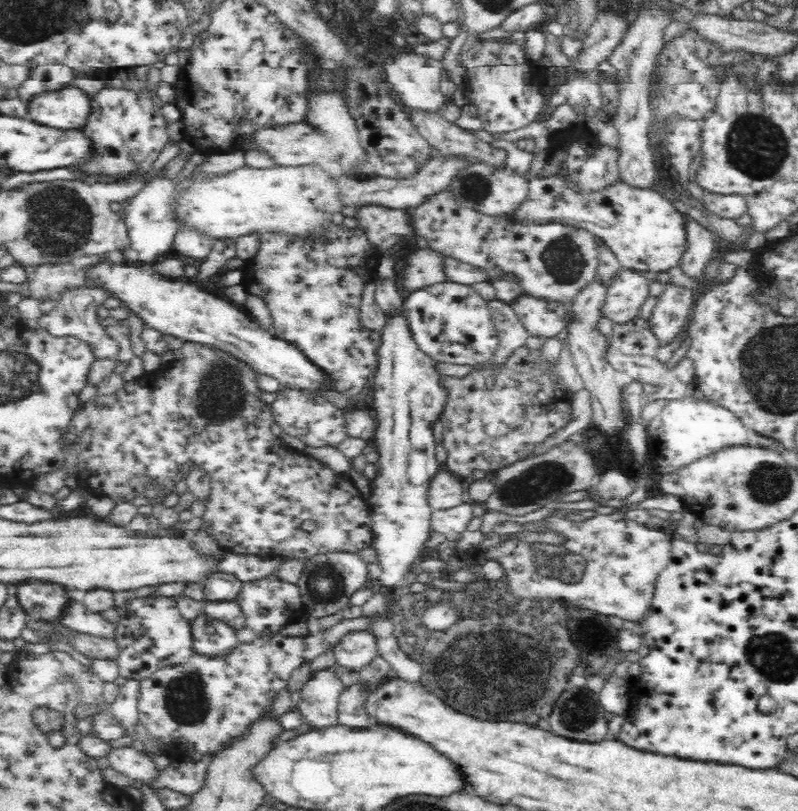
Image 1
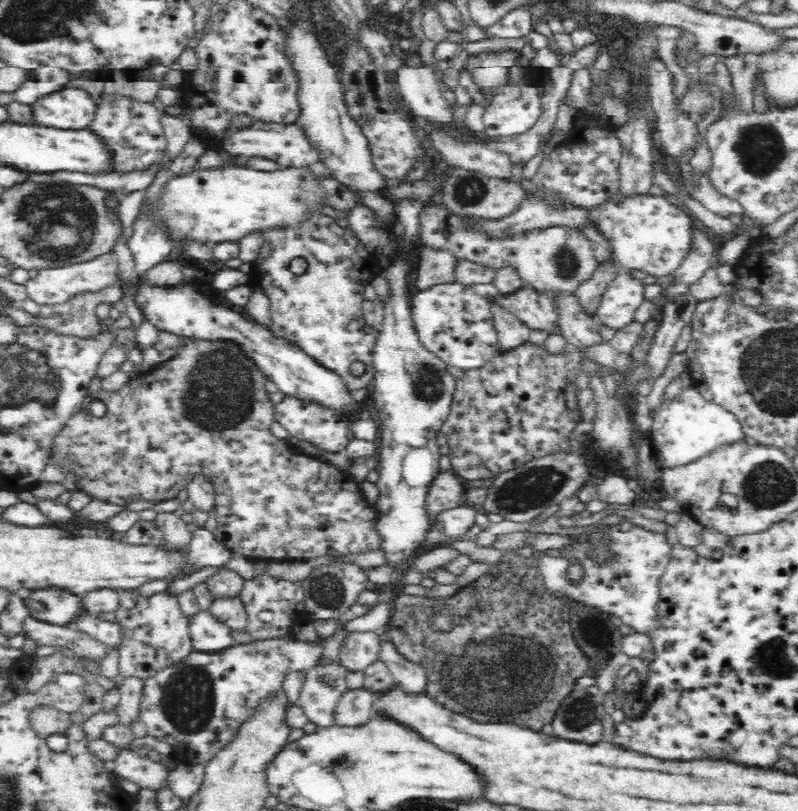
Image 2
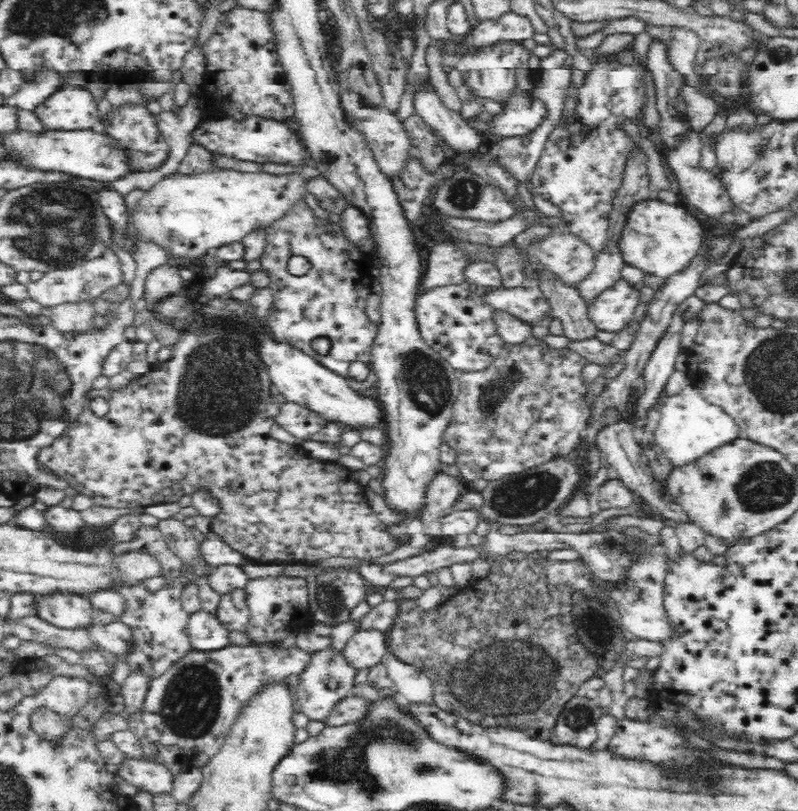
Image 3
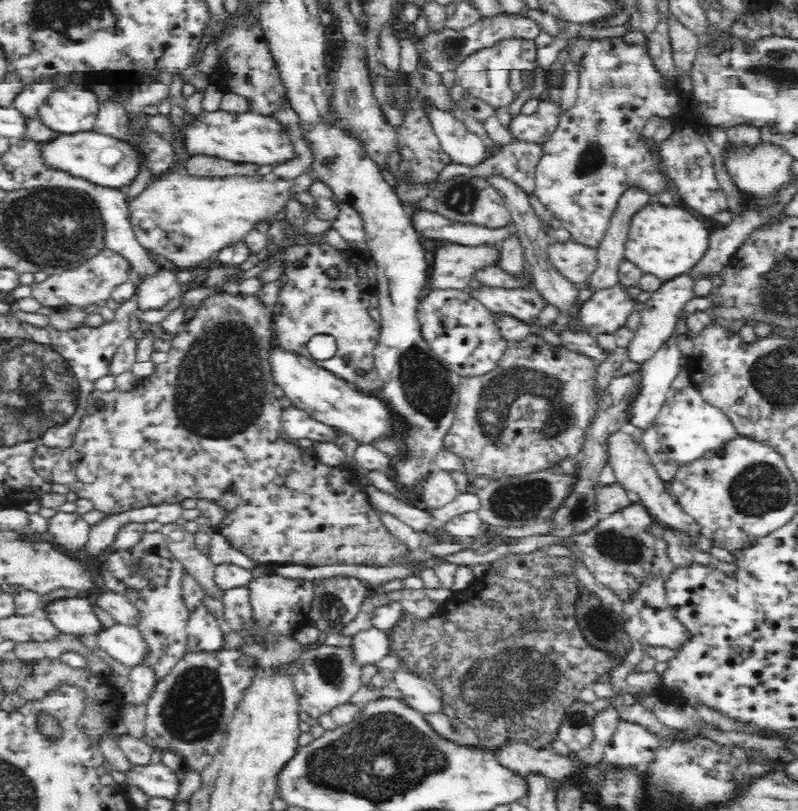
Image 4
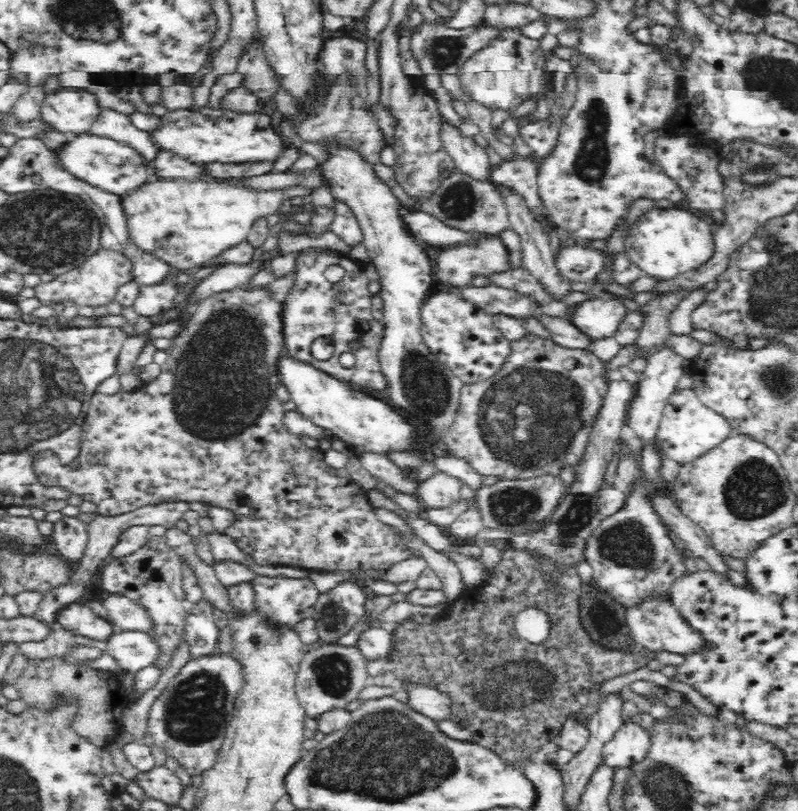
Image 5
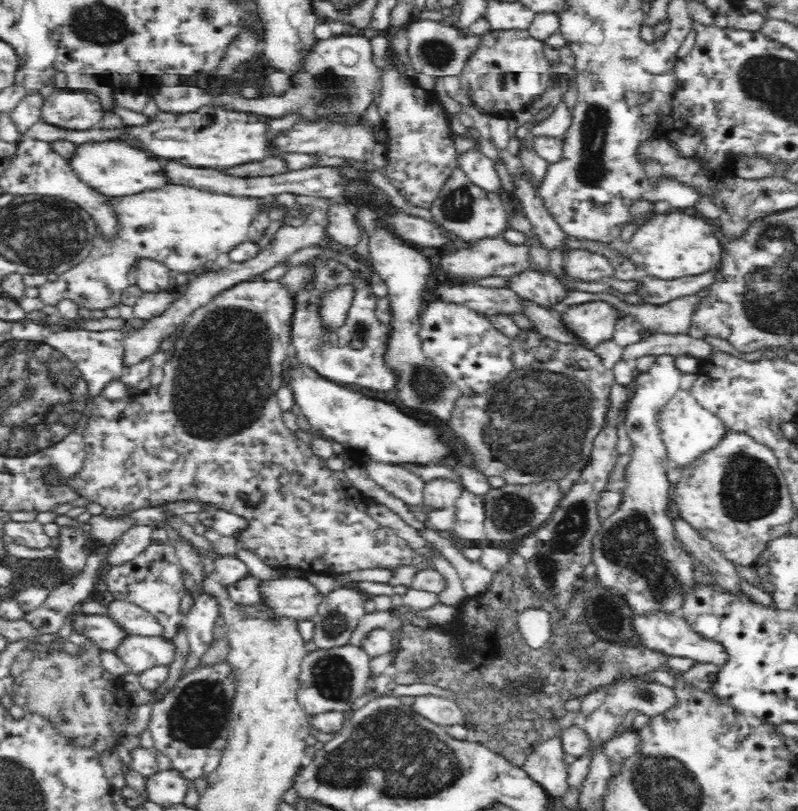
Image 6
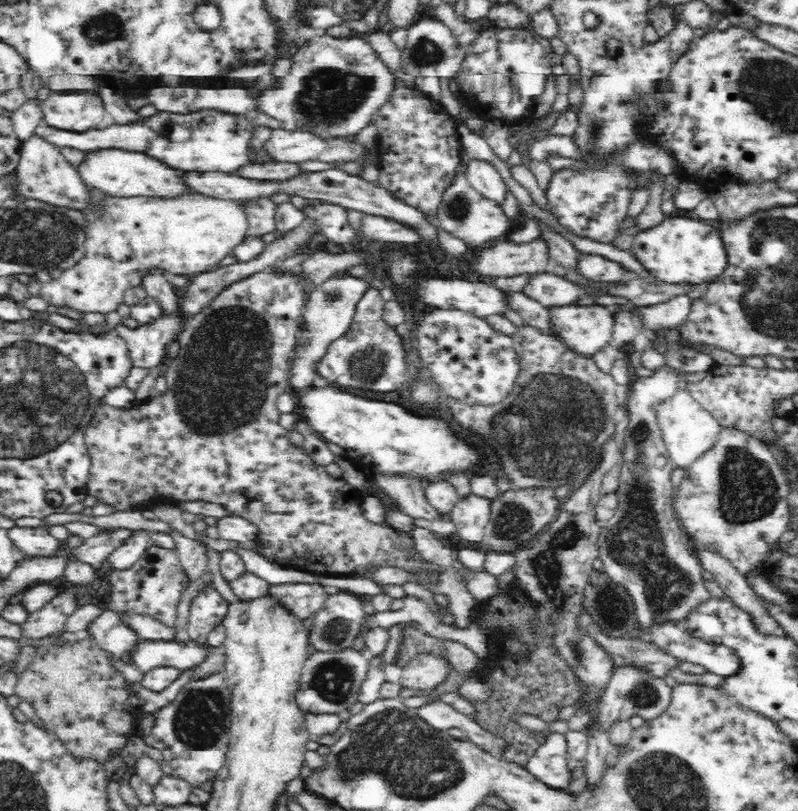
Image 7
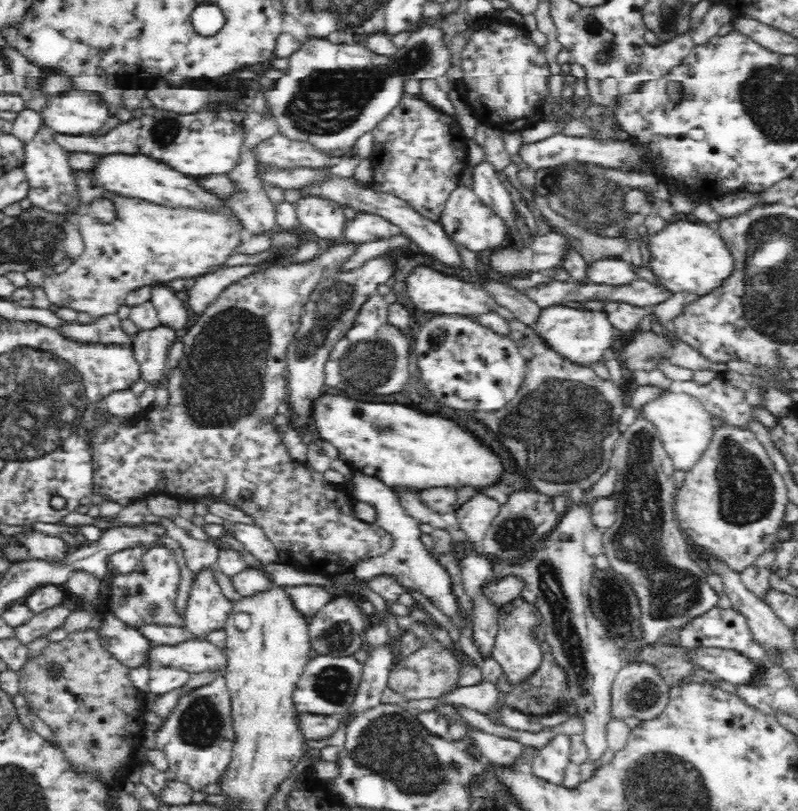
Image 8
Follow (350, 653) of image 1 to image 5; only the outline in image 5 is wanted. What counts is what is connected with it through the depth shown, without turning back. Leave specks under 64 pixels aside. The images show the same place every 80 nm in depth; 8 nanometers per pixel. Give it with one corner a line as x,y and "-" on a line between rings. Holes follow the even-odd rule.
375,626
364,630
355,647
360,651
364,660
378,660
378,658
390,658
393,653
393,634

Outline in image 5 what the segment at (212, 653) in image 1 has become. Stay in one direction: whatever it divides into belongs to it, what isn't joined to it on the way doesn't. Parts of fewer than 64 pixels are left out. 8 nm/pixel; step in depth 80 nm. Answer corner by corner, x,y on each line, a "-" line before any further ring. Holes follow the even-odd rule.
203,599
189,609
184,638
189,646
190,657
211,655
217,649
220,636
212,604

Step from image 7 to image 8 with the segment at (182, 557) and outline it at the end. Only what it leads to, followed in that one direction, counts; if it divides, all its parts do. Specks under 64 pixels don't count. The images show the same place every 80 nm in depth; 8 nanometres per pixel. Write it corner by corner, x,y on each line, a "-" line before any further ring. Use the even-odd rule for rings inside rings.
160,517
158,525
166,529
167,536
180,544
182,556
184,556
186,566
192,574
198,574
202,570
215,567
221,548
212,540
211,542
195,540
188,532
179,528
172,519

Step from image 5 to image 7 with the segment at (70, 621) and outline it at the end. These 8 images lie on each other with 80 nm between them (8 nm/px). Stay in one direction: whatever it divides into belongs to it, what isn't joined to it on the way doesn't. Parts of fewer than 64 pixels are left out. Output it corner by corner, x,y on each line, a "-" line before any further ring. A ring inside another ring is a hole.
106,609
98,618
88,624
88,631
92,640
102,649
130,664
127,652
138,640
136,633
126,627
120,619
118,612

